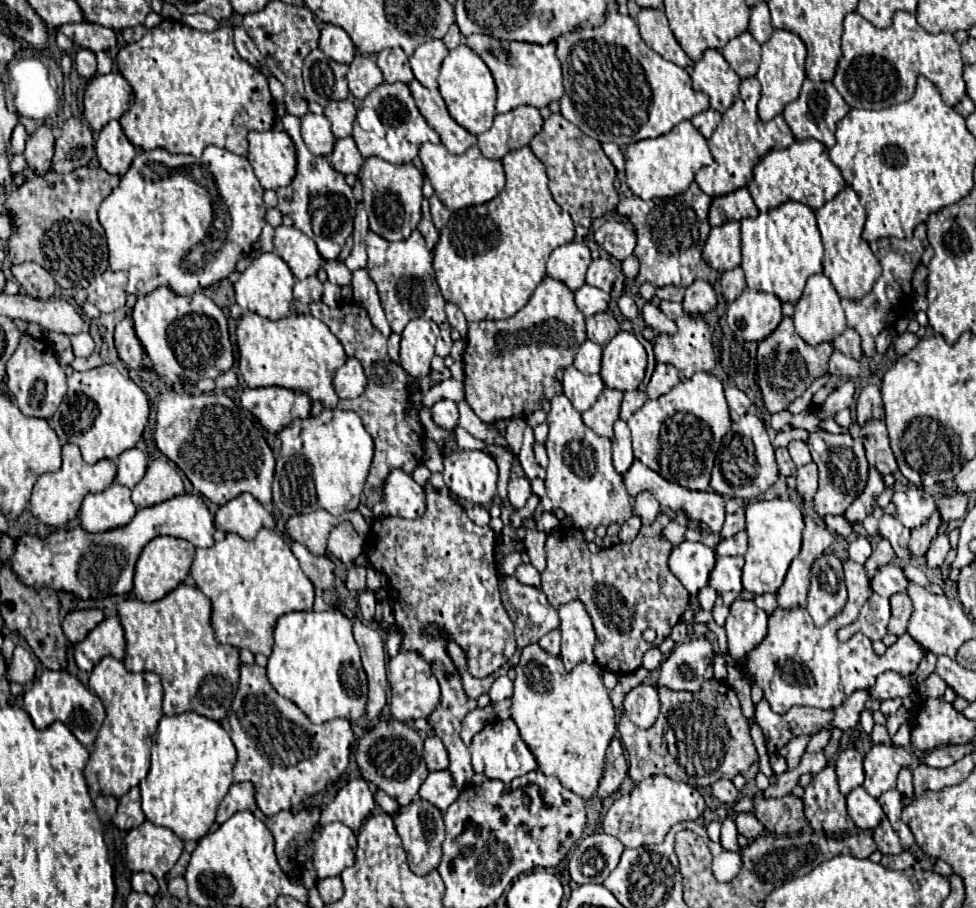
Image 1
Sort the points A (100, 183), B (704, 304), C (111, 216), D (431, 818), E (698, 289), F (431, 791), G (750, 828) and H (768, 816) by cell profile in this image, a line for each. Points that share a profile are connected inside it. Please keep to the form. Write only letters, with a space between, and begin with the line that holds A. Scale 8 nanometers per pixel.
A
B E
C
D
F
G
H

